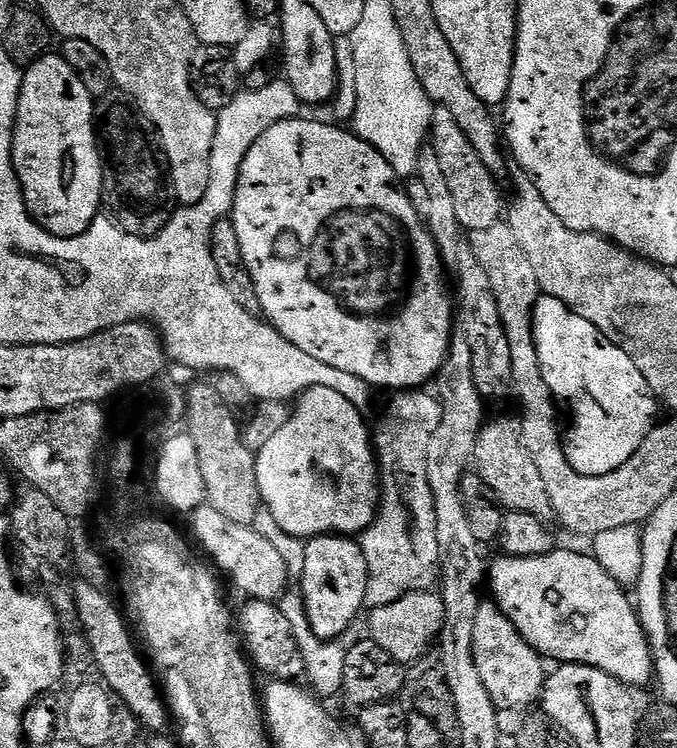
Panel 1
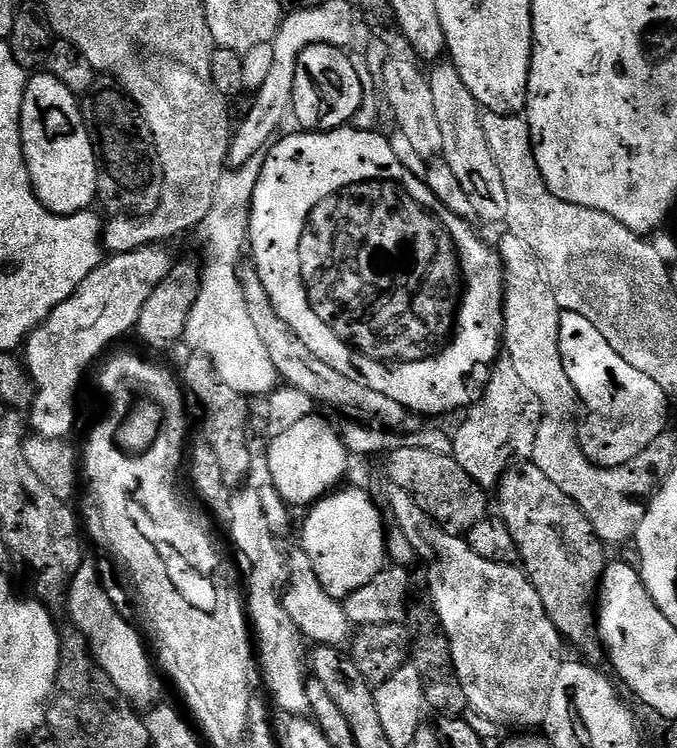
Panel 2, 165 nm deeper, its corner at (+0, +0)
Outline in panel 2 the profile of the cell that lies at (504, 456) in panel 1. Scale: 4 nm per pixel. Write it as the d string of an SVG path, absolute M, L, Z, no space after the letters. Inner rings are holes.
M516 462L504 473L499 484L494 489L494 500L500 503L498 515L500 519L506 522L510 534L516 543L516 555L519 563L522 565L523 572L528 576L534 589L538 592L542 605L545 606L546 614L557 627L561 636L570 645L577 644L580 648L588 648L592 640L588 637L588 628L590 632L590 608L588 612L588 603L593 603L594 589L598 581L604 575L606 559L604 560L604 551L606 545L604 541L598 538L594 526L582 514L582 510L538 466L531 462Z

